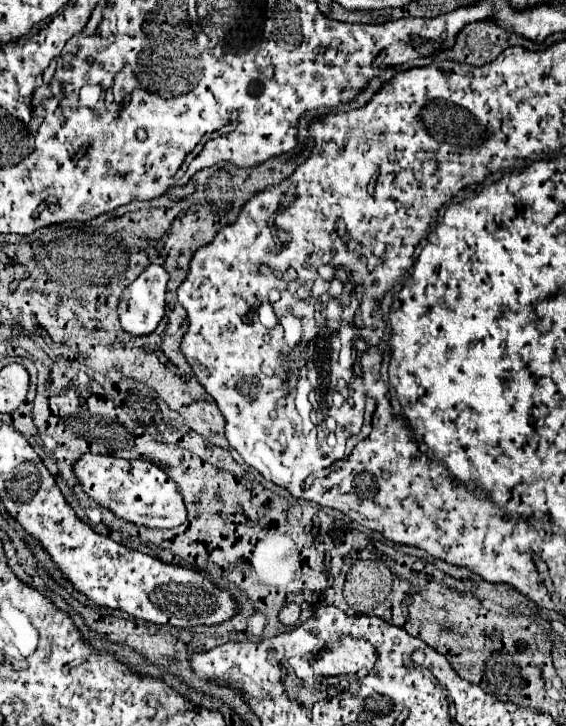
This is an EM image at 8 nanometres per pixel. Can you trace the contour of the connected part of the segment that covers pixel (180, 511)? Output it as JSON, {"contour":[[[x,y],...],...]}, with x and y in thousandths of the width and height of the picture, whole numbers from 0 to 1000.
{"contour":[[[155,624],[145,627],[145,632],[131,640],[131,652],[138,654],[152,679],[180,698],[191,698],[205,712],[216,712],[240,723],[279,729],[307,729],[329,718],[332,704],[311,663],[300,660],[283,643],[276,643],[265,635],[226,635],[194,627]]]}

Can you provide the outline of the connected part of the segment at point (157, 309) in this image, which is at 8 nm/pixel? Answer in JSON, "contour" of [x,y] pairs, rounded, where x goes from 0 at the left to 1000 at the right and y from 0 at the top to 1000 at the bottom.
{"contour":[[[261,365],[237,390],[212,406],[208,434],[216,453],[230,461],[251,464],[276,456],[290,437],[297,376],[286,365]]]}

